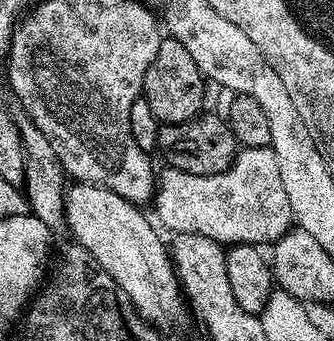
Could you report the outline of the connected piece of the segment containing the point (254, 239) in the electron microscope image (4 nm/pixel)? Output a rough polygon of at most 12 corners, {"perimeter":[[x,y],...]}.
{"perimeter":[[269,146],[218,174],[165,168],[151,206],[174,235],[272,244],[294,221]]}

